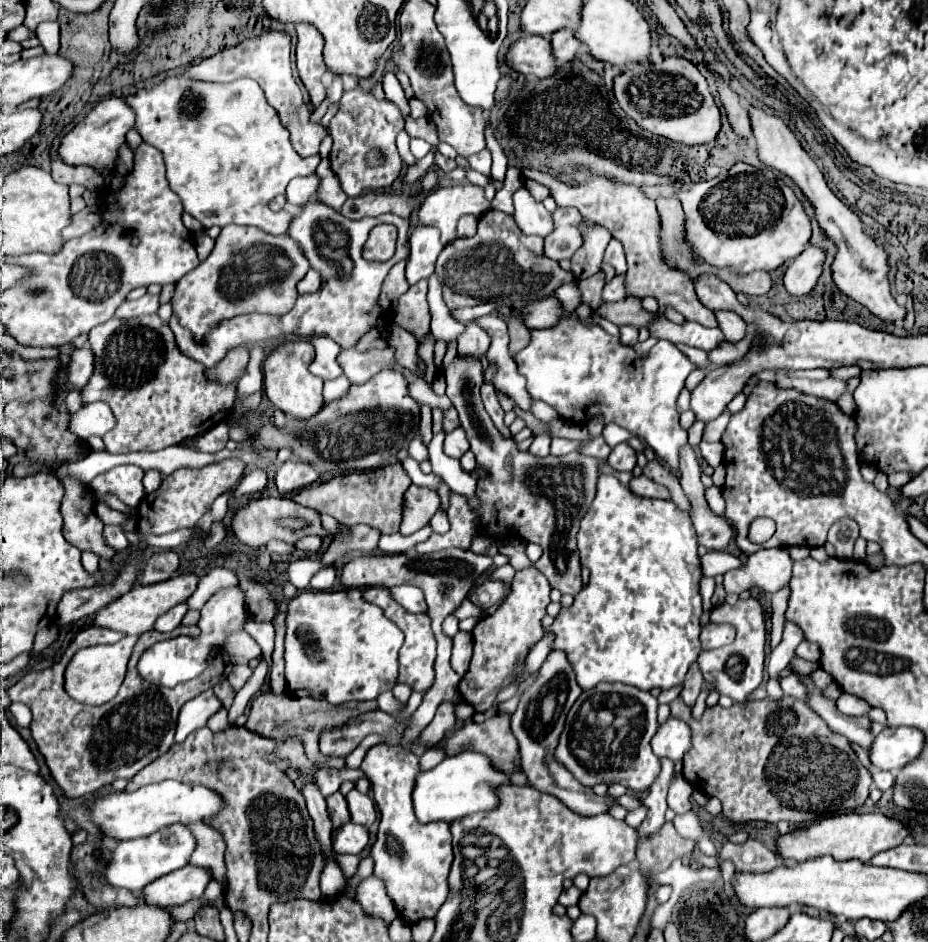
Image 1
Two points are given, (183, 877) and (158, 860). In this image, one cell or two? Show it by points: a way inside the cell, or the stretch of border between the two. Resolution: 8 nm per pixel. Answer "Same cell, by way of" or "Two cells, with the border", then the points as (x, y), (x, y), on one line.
Two cells, with the border (136, 894), (141, 893), (142, 888), (145, 888), (146, 884), (157, 880), (160, 876), (174, 872), (178, 868), (186, 867), (189, 863)

